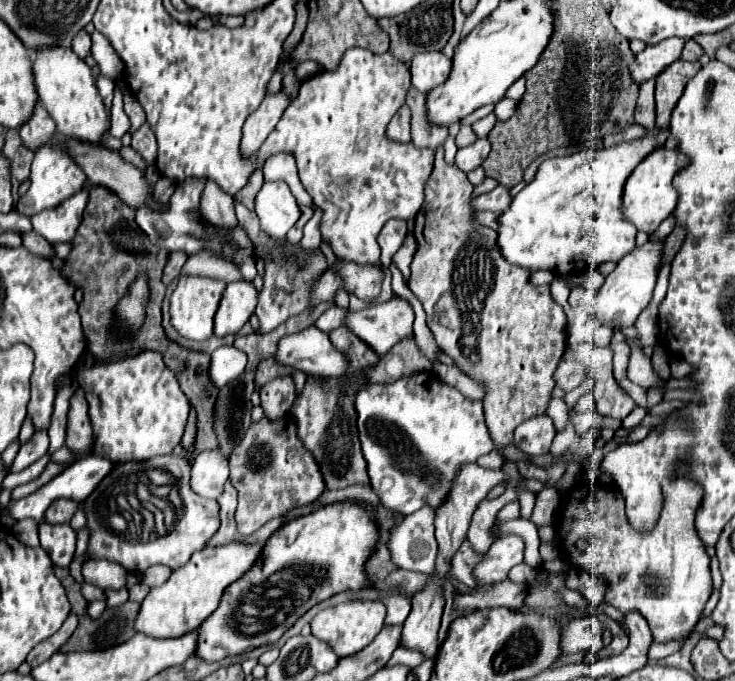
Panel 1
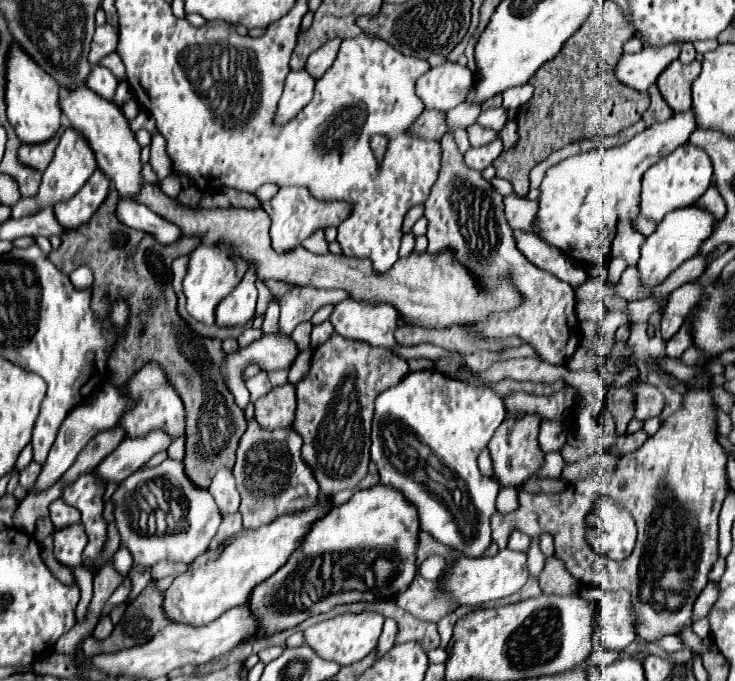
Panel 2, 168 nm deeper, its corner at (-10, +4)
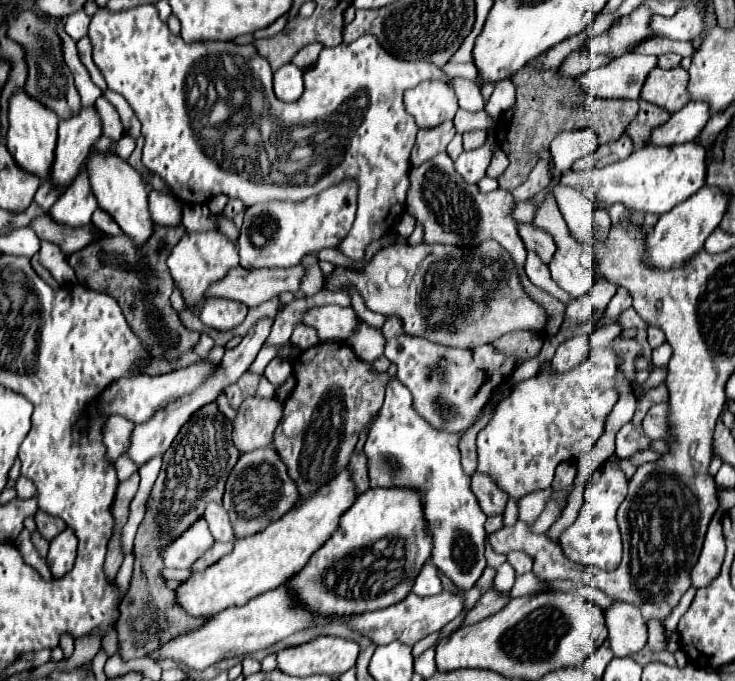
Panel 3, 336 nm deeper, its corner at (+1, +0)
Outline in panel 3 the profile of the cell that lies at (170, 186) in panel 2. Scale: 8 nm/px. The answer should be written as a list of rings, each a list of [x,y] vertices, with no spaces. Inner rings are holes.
[[[149,192],[149,210],[153,222],[159,226],[179,226],[181,224],[181,206],[173,196],[163,192]]]

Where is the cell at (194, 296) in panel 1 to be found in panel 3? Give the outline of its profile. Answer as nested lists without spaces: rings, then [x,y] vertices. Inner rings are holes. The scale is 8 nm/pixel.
[[[219,230],[185,232],[167,258],[169,272],[171,272],[173,280],[177,282],[177,286],[181,286],[181,294],[189,306],[199,306],[201,298],[205,296],[205,290],[213,282],[221,280],[237,264],[239,264],[237,246],[227,236],[223,236]]]

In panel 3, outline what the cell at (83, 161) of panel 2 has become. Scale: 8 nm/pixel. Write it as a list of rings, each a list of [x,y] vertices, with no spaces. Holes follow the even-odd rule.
[[[81,108],[73,118],[59,122],[59,138],[51,180],[59,186],[69,186],[79,174],[79,168],[91,148],[101,138],[101,118],[95,108]]]

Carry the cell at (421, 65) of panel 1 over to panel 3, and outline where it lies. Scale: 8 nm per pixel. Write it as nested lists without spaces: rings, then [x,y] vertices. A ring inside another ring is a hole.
[[[425,80],[405,92],[405,110],[415,118],[419,128],[435,128],[445,120],[453,120],[457,112],[457,96],[443,82]]]

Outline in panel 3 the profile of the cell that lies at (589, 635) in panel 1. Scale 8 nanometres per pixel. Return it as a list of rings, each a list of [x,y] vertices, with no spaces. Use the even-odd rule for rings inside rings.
[[[615,602],[605,610],[605,624],[609,630],[609,646],[615,656],[629,656],[647,644],[647,624],[637,606]]]

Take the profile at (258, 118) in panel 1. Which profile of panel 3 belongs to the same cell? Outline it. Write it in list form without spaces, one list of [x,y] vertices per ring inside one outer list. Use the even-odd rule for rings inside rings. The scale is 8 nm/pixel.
[[[295,64],[281,66],[273,74],[273,88],[279,100],[295,102],[303,94],[303,72]]]

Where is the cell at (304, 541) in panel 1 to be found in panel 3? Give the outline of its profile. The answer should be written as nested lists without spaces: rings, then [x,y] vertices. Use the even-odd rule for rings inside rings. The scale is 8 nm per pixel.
[[[369,488],[341,516],[341,526],[287,586],[297,586],[301,602],[321,614],[361,614],[401,602],[423,564],[431,558],[433,538],[423,516],[423,492],[413,488]]]

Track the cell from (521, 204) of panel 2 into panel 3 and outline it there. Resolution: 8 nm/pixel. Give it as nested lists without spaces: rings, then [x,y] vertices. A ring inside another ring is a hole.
[[[519,224],[519,230],[521,230],[521,240],[525,244],[527,250],[533,250],[537,252],[537,256],[549,264],[557,246],[553,242],[553,236],[547,234],[545,230],[539,230],[539,228],[533,228],[531,224]]]

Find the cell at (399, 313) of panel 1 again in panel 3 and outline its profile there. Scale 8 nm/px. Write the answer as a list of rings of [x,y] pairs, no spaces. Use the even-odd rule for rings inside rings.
[[[313,306],[303,314],[301,324],[313,326],[321,342],[345,342],[359,324],[359,318],[353,308]]]

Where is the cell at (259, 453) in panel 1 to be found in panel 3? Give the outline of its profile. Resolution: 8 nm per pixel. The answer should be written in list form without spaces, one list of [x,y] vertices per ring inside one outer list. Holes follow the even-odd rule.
[[[267,446],[261,450],[253,450],[249,454],[241,454],[239,462],[227,478],[223,508],[229,514],[235,538],[245,538],[265,530],[269,522],[279,520],[281,514],[287,514],[297,500],[299,494],[295,482],[289,478],[285,464],[281,462],[281,458],[277,458],[273,446]]]

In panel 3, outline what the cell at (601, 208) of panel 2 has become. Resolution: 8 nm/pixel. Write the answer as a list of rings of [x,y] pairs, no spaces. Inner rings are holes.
[[[689,102],[679,112],[671,116],[667,126],[661,126],[659,130],[653,130],[649,144],[657,146],[673,146],[695,140],[701,130],[705,128],[707,120],[711,118],[709,104],[707,102]]]

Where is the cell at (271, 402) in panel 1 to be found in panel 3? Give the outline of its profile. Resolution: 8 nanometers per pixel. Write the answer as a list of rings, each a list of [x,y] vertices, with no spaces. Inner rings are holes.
[[[247,398],[233,420],[233,444],[245,454],[263,446],[271,446],[273,432],[281,420],[283,404],[277,398]]]

